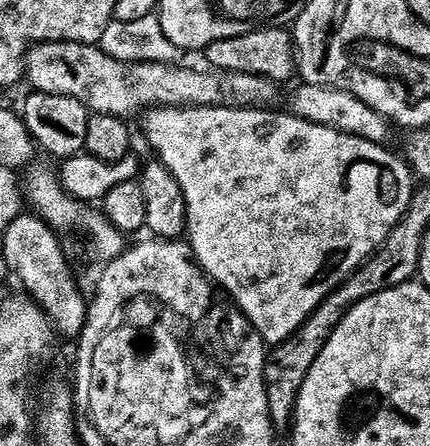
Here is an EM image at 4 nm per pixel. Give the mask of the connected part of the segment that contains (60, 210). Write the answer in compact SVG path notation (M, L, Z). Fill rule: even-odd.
M39 164L36 168L28 167L21 176L21 191L23 199L29 205L34 215L40 216L49 227L62 230L62 228L76 228L79 232L87 235L87 248L99 259L99 262L106 262L117 258L123 253L125 247L124 233L118 232L108 220L103 217L102 211L90 203L73 198L59 181L56 169L46 168Z

